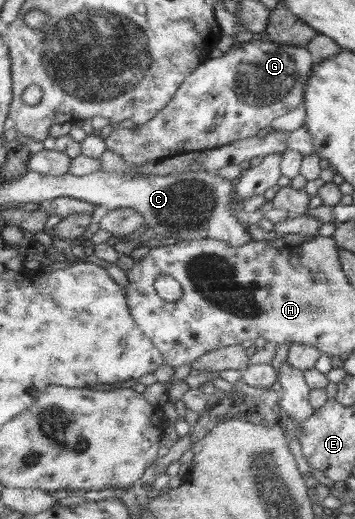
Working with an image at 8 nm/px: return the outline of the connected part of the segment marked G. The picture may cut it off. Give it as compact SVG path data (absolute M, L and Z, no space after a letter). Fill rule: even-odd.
M249 40L240 46L232 46L225 54L217 58L209 58L202 62L196 70L185 79L178 88L170 105L160 114L144 125L135 125L132 128L114 126L113 131L105 139L108 149L120 155L128 165L136 166L163 158L175 157L188 152L204 152L207 149L220 148L247 137L254 137L270 123L296 109L300 103L306 101L306 84L312 74L314 64L318 58L311 55L304 47L294 45L278 45L272 41Z

